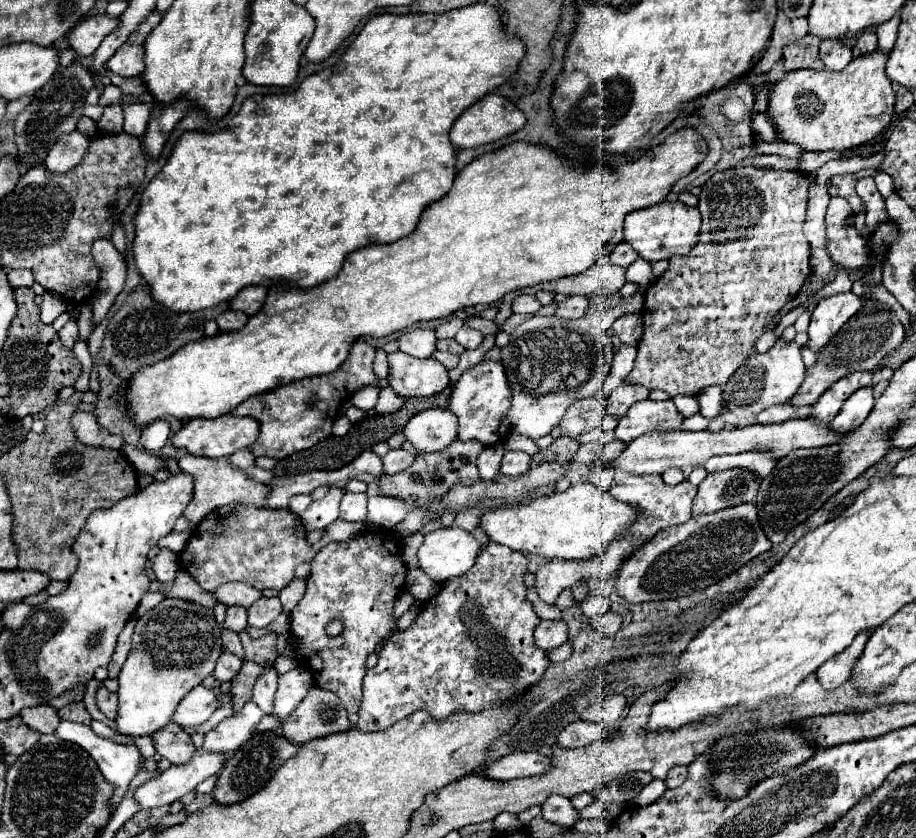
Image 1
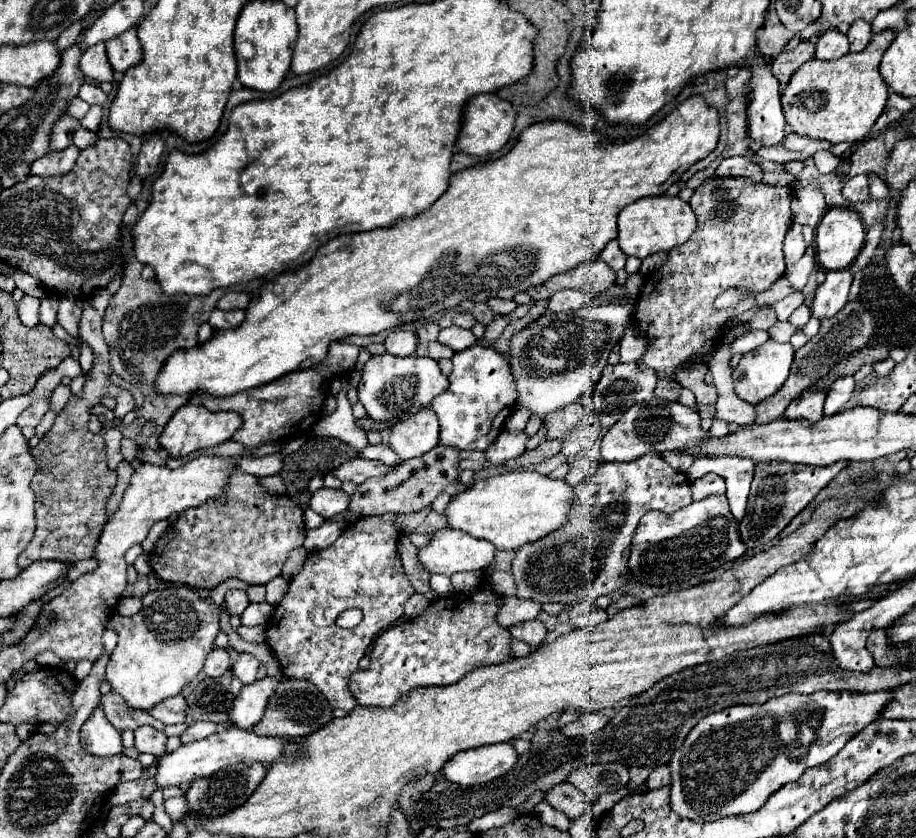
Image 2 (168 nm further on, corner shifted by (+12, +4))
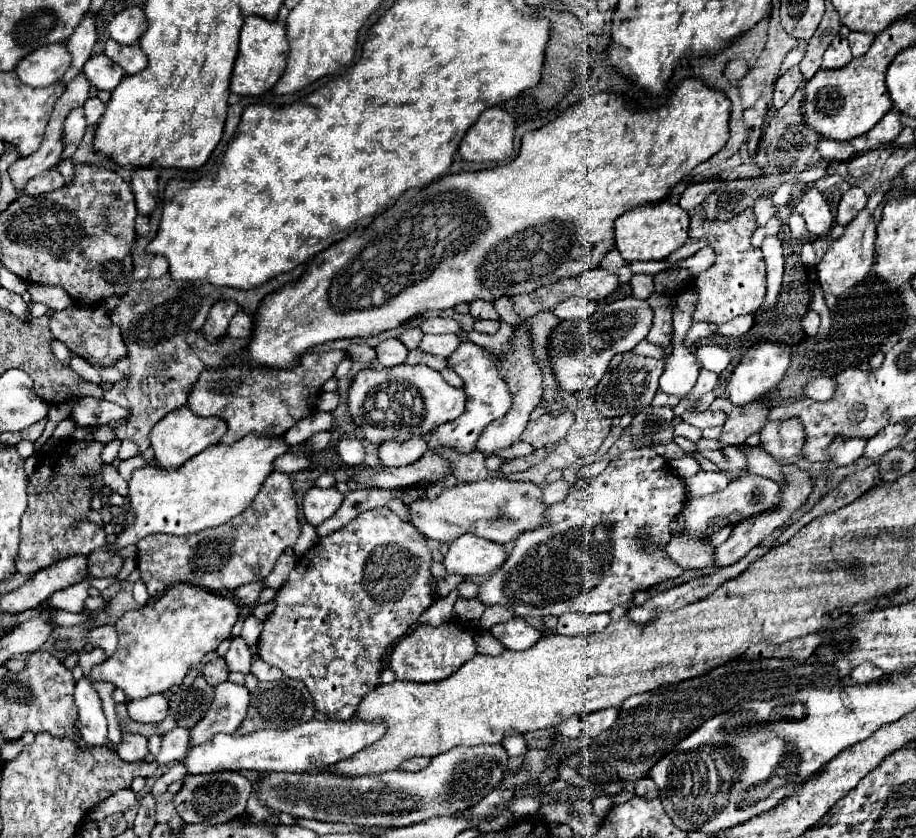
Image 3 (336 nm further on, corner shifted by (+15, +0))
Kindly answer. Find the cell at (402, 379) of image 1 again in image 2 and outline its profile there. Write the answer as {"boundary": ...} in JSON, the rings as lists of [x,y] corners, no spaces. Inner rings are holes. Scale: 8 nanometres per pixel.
{"boundary":[[[390,353],[372,355],[362,369],[358,385],[360,403],[366,407],[368,417],[376,421],[402,419],[410,413],[428,407],[430,401],[448,387],[448,377],[440,371],[438,363],[424,357],[396,357]]]}

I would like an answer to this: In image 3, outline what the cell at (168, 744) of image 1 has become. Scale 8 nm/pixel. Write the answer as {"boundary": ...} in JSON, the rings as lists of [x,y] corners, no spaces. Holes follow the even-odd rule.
{"boundary":[[[123,733],[121,743],[115,747],[117,757],[123,757],[123,761],[141,761],[149,753],[147,749],[147,737]]]}

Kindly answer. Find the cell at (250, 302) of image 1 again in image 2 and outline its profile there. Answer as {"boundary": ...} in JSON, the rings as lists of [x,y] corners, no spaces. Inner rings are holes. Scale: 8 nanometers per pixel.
{"boundary":[[[228,291],[220,301],[218,301],[218,309],[224,311],[232,311],[232,309],[246,309],[250,303],[252,295],[244,293],[244,291]]]}

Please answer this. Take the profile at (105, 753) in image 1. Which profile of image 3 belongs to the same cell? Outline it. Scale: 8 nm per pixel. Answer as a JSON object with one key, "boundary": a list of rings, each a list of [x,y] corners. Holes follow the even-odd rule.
{"boundary":[[[83,677],[75,685],[75,705],[79,713],[79,729],[85,743],[91,747],[107,745],[107,719],[101,707],[97,691],[91,687],[91,679]]]}

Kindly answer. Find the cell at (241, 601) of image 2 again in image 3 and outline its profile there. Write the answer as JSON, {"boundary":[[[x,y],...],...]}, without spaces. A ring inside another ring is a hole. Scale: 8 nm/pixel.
{"boundary":[[[253,581],[251,585],[243,585],[239,589],[233,591],[233,597],[241,603],[241,605],[251,605],[257,601],[261,589],[265,587],[265,581]]]}

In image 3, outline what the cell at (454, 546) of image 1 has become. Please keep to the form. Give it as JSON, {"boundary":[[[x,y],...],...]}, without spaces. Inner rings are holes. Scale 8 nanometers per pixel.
{"boundary":[[[463,535],[455,539],[445,555],[445,569],[449,575],[489,575],[505,563],[507,553],[505,545],[493,543],[489,539],[481,539],[477,535]]]}

